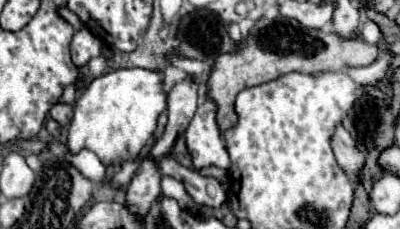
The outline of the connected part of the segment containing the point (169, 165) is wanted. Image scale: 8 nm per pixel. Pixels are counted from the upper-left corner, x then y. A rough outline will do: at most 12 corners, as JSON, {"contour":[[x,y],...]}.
{"contour":[[164,155],[160,173],[184,183],[198,205],[222,207],[226,183],[204,177]]}

